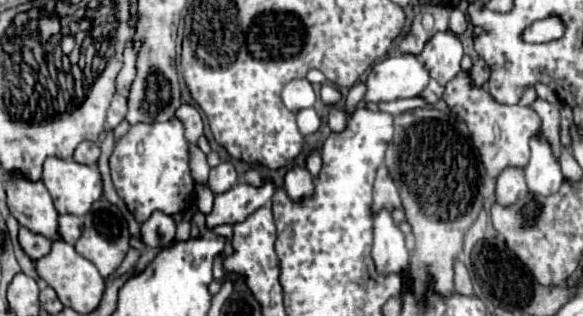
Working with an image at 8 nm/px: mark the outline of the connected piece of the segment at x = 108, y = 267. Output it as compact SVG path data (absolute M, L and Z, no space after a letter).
M99 200L93 204L91 212L85 216L85 224L83 224L83 234L75 244L75 250L87 258L89 262L93 262L99 270L99 274L103 278L111 276L123 262L127 250L129 250L129 230L127 230L127 222L121 216L119 208L109 204L107 200Z

